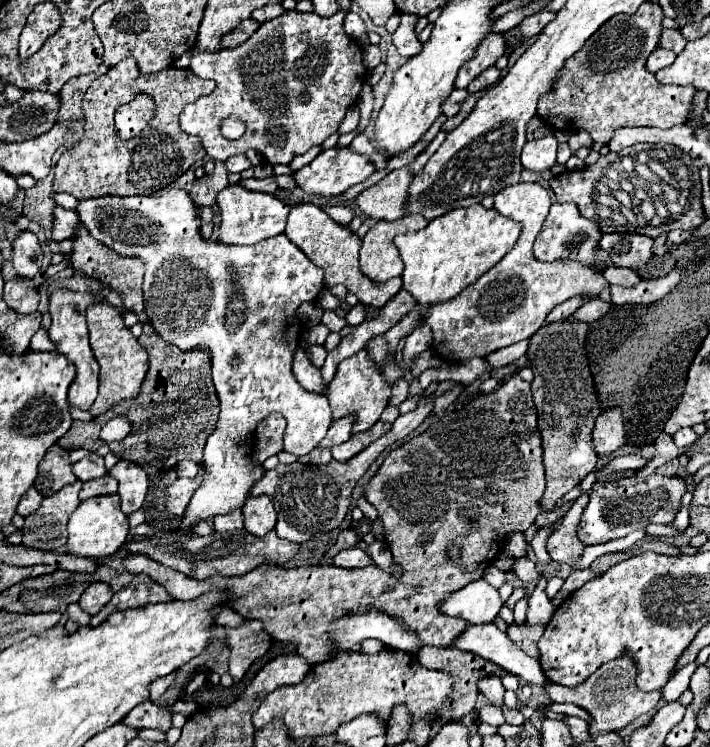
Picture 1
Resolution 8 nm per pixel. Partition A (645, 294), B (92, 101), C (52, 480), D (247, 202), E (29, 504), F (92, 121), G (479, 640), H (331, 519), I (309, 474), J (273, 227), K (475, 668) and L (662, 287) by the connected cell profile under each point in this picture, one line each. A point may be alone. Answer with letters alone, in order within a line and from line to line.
A L
B F
C
D J
E
G
H I
K

